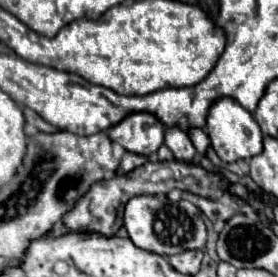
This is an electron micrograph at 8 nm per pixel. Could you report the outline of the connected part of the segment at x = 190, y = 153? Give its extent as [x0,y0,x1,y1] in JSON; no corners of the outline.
[164,127,196,163]

